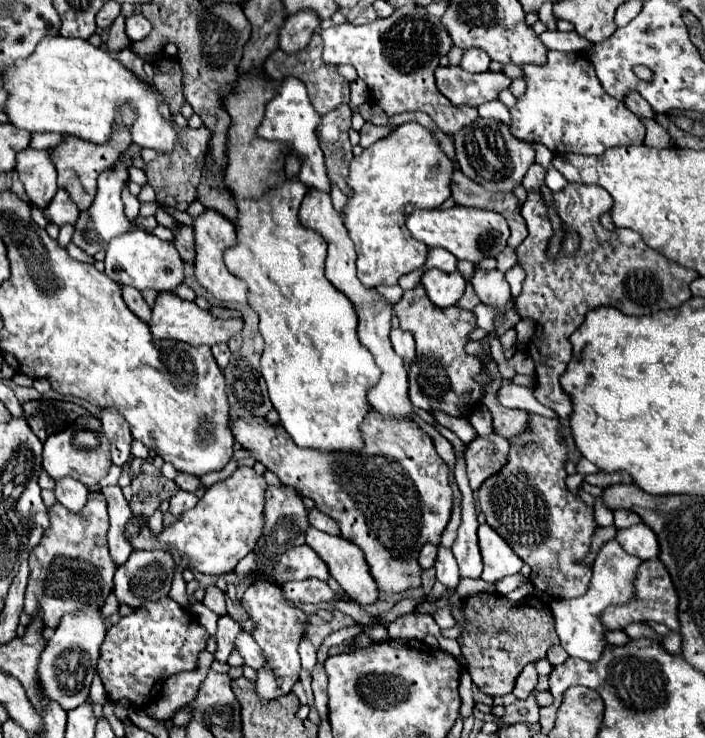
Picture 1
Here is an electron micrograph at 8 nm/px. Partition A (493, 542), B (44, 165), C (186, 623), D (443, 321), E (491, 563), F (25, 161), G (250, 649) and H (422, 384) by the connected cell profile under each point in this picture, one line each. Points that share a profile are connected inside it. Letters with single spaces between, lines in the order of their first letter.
A E
B F
C
D H
G

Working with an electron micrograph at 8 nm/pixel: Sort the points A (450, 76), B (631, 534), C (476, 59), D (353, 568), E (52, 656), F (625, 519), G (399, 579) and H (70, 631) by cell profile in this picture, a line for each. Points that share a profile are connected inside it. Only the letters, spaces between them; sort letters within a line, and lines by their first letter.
A
B
C
D
E H
F
G

